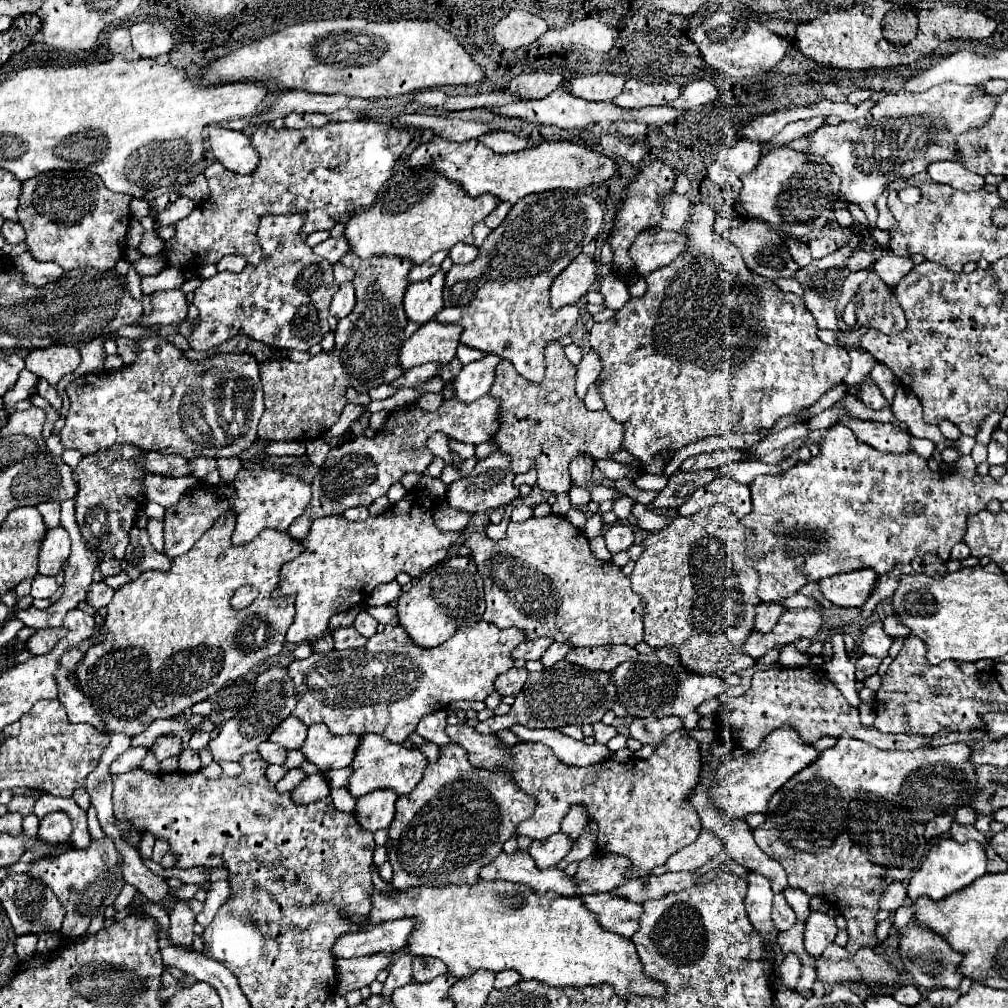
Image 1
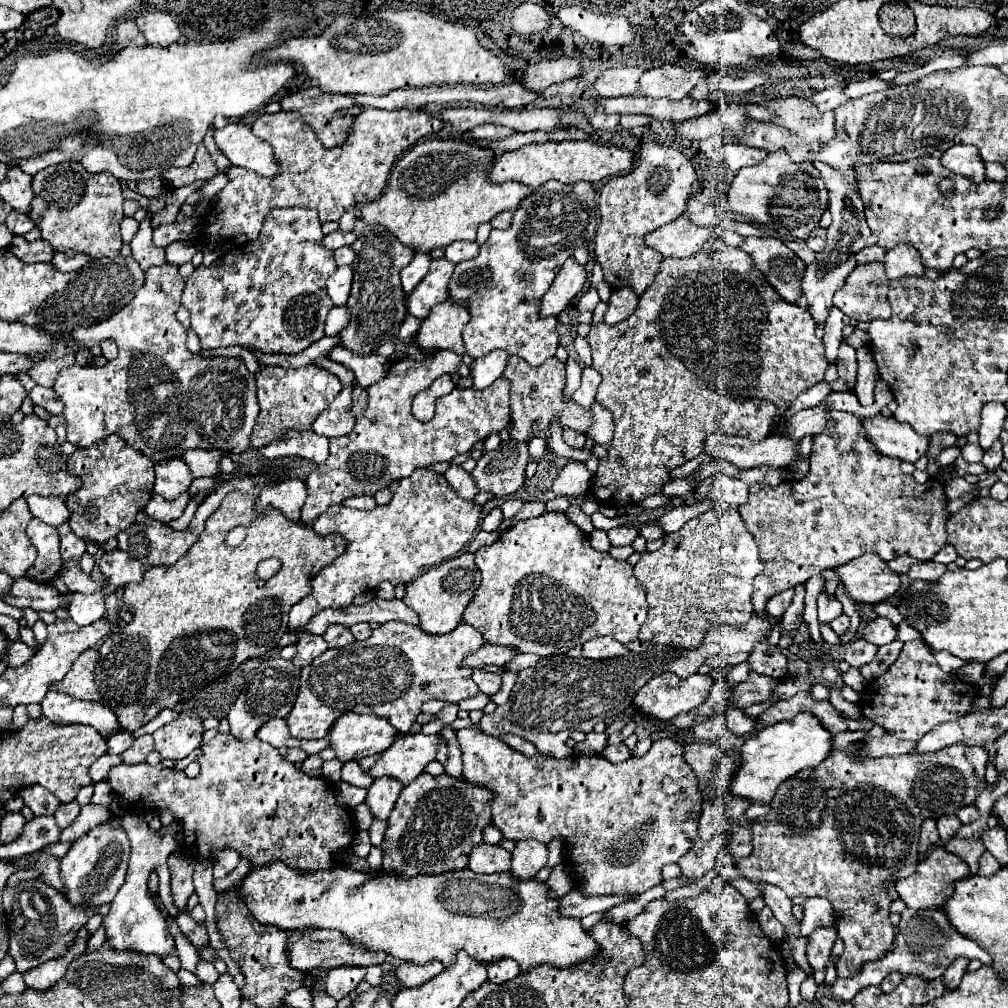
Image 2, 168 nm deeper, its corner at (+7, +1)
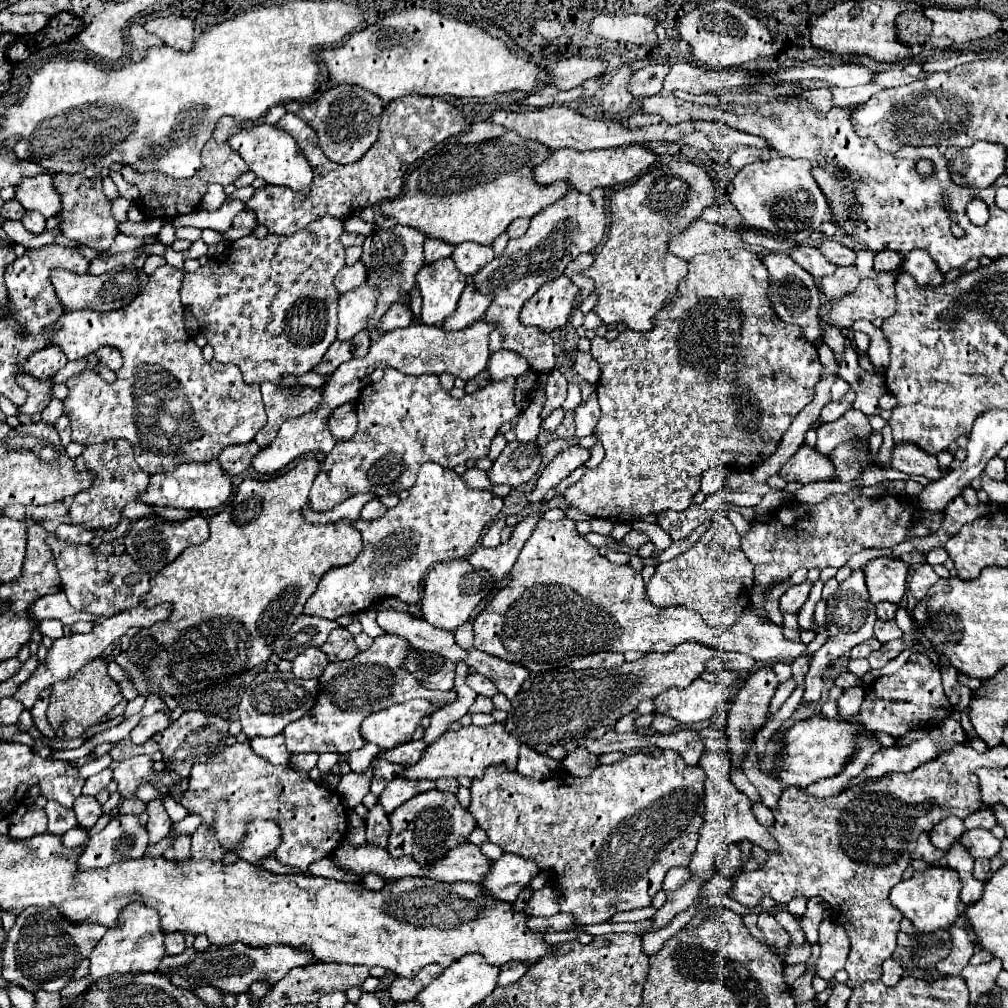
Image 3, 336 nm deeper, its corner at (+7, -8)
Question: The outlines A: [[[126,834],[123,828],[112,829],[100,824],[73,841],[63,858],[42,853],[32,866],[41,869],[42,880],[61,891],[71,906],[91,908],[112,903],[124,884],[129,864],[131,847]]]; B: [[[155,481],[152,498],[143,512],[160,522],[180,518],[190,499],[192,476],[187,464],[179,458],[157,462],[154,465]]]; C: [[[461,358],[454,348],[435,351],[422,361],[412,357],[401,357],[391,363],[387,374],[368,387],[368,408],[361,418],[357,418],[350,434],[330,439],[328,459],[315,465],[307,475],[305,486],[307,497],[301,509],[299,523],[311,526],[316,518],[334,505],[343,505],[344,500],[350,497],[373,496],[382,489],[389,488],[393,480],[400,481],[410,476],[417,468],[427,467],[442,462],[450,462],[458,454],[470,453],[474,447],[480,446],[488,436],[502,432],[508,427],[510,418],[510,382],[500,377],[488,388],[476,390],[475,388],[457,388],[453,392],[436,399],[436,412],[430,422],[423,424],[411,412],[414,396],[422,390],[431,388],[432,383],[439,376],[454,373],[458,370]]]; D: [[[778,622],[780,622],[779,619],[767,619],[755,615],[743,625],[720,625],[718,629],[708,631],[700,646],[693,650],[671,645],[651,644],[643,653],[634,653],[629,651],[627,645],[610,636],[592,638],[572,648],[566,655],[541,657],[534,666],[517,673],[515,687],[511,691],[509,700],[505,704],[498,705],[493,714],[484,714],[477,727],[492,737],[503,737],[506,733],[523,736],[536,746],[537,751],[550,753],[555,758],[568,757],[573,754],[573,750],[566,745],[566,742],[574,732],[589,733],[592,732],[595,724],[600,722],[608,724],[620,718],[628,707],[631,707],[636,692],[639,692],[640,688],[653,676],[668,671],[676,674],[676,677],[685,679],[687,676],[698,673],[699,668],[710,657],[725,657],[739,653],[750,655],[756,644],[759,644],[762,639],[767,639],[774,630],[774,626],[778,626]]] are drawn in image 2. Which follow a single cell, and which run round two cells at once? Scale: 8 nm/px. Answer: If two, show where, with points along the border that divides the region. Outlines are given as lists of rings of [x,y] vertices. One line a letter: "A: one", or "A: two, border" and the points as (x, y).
A: two, border (60, 859), (58, 874), (62, 883), (61, 890)
B: two, border (188, 489), (182, 491), (174, 499), (166, 499), (155, 492), (153, 493)
C: one
D: two, border (629, 651), (623, 655), (604, 659), (565, 655)

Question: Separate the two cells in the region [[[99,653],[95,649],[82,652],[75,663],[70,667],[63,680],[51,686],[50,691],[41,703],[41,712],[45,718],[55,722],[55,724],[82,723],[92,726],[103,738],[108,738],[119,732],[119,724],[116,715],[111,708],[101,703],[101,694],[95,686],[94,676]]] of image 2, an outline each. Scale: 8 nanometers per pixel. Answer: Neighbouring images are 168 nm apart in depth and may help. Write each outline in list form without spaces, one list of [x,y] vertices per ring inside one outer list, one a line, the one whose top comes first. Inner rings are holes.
[[[95,649],[82,652],[70,667],[63,680],[51,686],[51,690],[68,694],[77,700],[101,701],[94,676],[99,653]]]
[[[50,689],[42,700],[41,712],[55,724],[82,723],[92,726],[103,738],[119,732],[116,715],[101,701],[77,700],[68,694]]]

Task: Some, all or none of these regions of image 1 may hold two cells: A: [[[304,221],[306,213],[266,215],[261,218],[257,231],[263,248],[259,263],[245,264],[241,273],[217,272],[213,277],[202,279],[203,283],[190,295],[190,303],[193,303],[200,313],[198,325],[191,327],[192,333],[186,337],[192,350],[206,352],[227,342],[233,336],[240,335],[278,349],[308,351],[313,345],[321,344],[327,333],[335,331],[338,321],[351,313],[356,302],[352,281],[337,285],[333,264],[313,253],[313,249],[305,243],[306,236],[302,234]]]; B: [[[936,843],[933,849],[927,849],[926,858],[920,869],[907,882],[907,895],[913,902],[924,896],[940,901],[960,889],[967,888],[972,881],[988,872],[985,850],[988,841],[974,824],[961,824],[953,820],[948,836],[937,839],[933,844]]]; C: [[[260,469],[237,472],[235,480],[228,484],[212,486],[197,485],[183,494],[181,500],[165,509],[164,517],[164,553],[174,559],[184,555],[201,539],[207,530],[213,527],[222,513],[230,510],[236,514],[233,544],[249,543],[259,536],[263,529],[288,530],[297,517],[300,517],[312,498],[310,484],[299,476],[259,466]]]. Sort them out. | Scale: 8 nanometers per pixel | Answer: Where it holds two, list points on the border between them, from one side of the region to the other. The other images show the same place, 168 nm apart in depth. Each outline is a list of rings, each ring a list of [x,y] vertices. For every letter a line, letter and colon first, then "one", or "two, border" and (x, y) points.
A: two, border (338, 286), (332, 296), (327, 317), (327, 322), (331, 329)
B: two, border (948, 836), (959, 842), (972, 839), (984, 846)
C: one

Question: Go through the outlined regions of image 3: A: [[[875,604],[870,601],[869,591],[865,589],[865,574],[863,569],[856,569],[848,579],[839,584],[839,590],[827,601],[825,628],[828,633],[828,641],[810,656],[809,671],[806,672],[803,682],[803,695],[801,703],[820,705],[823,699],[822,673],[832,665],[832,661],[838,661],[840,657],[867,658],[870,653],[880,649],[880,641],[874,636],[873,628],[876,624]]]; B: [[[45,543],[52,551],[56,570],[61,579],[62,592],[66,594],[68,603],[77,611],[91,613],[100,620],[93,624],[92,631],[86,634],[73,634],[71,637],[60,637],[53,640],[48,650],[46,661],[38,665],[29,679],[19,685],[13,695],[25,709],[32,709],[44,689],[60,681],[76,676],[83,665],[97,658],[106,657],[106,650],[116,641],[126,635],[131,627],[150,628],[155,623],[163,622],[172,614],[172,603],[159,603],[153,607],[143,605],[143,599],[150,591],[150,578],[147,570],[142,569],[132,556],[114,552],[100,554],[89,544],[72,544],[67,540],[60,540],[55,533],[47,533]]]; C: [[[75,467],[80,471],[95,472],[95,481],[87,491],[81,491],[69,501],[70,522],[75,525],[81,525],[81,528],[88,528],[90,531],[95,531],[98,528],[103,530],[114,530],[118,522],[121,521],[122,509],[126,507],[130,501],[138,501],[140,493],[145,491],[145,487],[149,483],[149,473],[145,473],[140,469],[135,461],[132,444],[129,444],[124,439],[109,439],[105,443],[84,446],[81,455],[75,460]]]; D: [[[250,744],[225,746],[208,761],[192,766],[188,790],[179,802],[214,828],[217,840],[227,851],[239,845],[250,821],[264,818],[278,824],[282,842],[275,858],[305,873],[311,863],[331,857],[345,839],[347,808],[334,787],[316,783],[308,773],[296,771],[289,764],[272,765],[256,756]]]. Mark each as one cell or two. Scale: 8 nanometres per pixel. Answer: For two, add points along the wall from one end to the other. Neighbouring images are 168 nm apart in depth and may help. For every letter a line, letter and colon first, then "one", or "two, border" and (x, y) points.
A: two, border (873, 636), (856, 644), (849, 651), (848, 657)
B: two, border (142, 604), (140, 603), (100, 619)
C: one
D: one

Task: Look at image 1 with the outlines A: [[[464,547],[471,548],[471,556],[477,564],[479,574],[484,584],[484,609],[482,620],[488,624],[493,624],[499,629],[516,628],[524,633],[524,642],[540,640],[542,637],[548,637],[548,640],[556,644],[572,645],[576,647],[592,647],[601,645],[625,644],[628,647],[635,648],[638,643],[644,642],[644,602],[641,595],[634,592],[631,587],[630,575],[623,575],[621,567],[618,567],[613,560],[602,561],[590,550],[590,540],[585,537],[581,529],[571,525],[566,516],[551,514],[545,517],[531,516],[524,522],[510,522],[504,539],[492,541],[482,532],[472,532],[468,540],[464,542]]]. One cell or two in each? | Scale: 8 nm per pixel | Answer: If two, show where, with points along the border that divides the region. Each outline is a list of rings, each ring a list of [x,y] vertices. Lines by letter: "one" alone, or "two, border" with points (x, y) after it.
A: one

